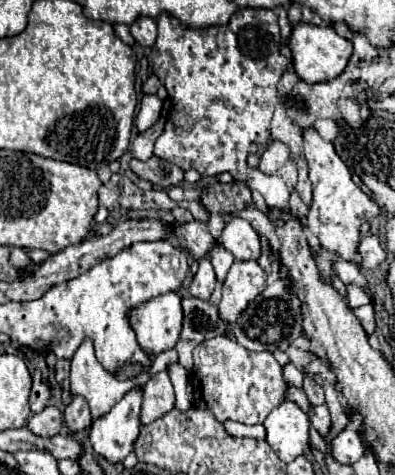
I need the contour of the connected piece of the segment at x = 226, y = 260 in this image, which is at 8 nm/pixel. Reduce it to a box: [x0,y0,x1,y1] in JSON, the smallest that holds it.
[212,246,234,282]

